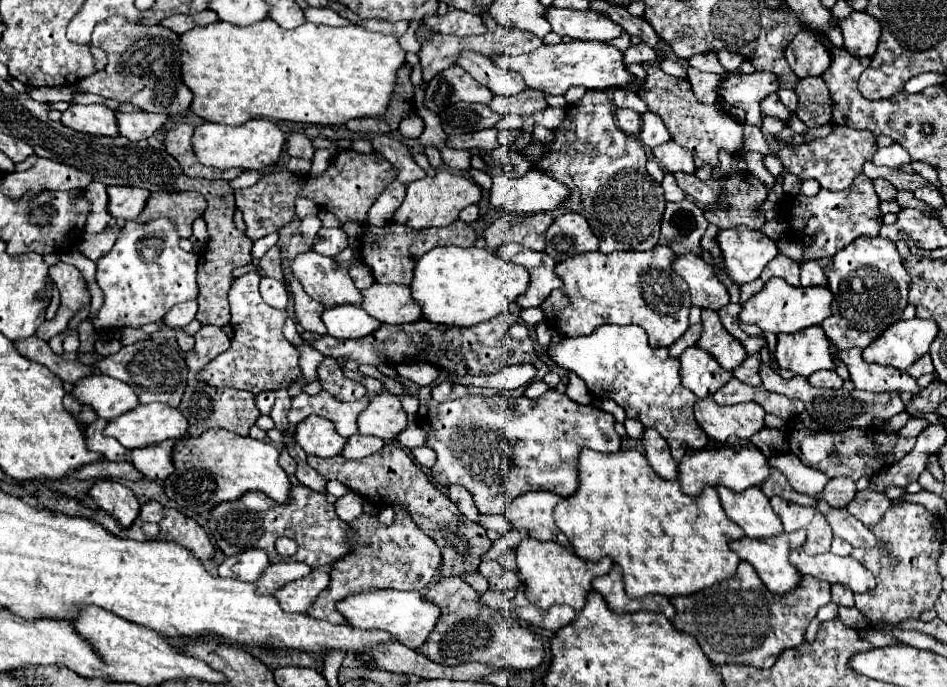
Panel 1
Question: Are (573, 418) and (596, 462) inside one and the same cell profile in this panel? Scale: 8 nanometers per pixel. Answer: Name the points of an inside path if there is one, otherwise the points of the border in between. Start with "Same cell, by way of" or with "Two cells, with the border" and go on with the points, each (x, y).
Two cells, with the border (562, 498), (570, 497), (576, 493), (579, 484), (577, 465), (579, 455), (584, 448), (592, 448), (592, 450), (608, 454), (618, 453), (624, 448)

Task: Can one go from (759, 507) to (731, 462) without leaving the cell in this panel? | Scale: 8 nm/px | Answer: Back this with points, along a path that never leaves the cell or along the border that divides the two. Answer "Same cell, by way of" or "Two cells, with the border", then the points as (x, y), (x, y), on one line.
Two cells, with the border (716, 488), (718, 486), (725, 486), (729, 489), (732, 489), (733, 491), (741, 492), (746, 491), (747, 489), (749, 489), (749, 487), (761, 486)

